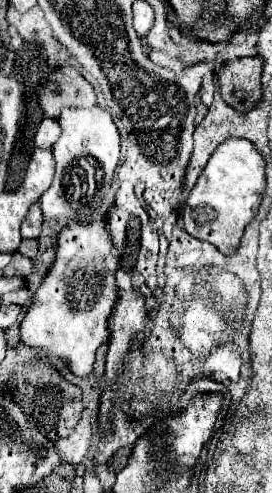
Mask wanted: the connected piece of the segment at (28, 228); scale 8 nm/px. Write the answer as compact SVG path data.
M35 202L35 204L29 208L29 214L27 214L27 218L23 220L23 224L21 224L21 236L23 236L23 238L39 238L39 234L41 234L41 224L43 224L41 206L39 206L39 202Z

